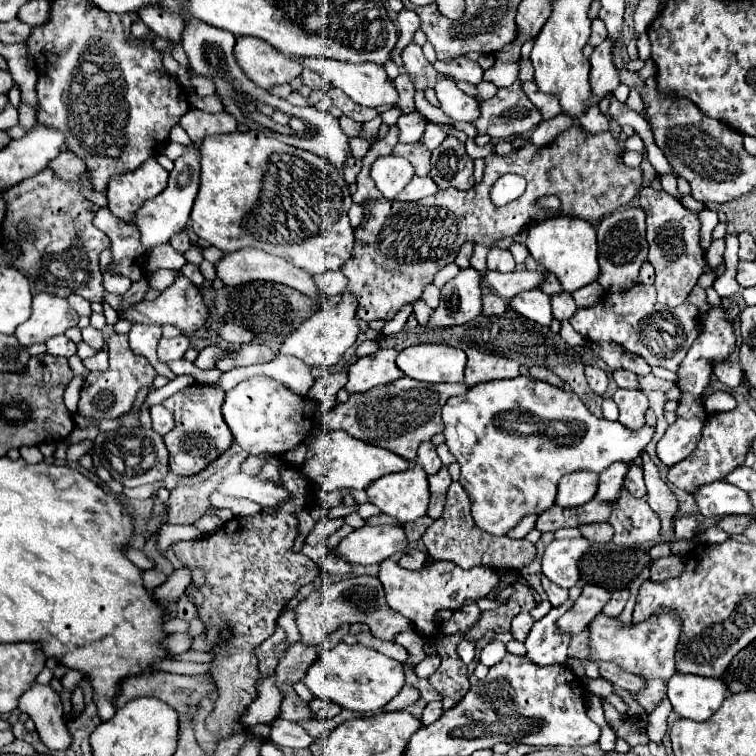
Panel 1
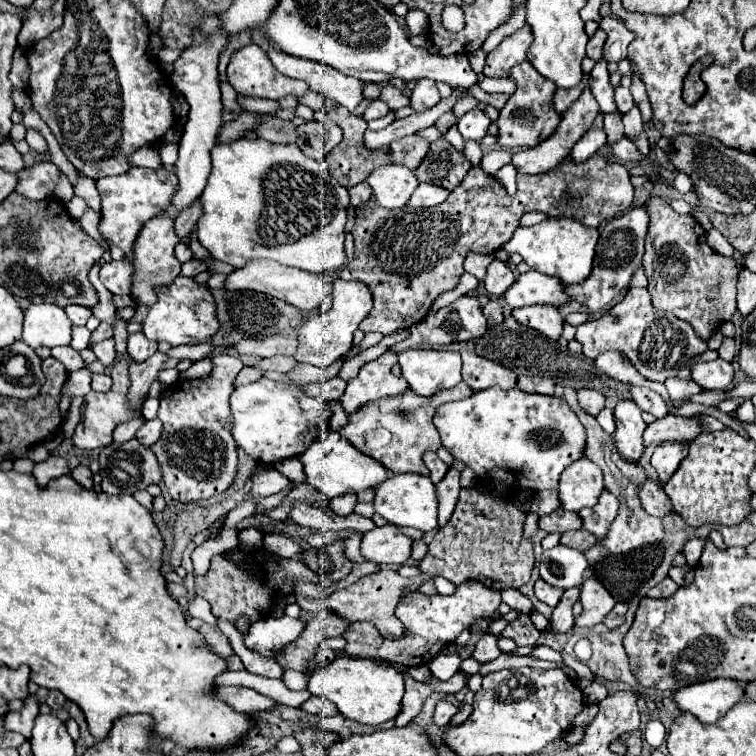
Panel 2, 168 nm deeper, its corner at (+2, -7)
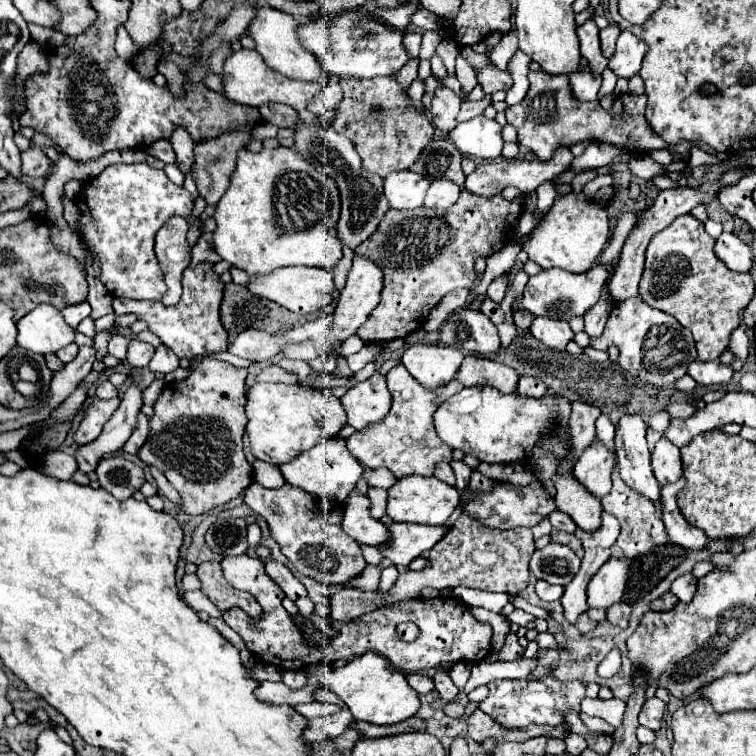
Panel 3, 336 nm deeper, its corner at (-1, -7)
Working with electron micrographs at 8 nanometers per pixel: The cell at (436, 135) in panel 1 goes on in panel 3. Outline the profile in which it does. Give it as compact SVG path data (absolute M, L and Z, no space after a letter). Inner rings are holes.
M486 94L482 100L476 100L476 102L464 100L464 102L462 102L462 108L460 108L460 114L458 114L458 120L460 120L460 122L466 122L466 120L470 120L470 118L476 118L476 116L480 116L480 114L486 110L486 106L490 106L490 104L492 104L492 96L490 96L490 94Z

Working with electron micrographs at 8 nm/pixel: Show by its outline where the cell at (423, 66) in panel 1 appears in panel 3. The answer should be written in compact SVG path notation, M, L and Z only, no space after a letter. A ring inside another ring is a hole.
M446 86L438 88L436 96L432 100L432 108L430 108L430 120L432 120L432 124L440 132L448 134L458 124L458 120L456 120L458 110L460 110L460 98L450 88L446 88Z

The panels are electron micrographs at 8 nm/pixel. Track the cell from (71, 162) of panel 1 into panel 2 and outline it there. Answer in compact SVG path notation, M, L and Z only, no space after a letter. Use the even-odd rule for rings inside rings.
M39 162L33 168L25 168L19 172L21 180L15 192L27 196L29 200L43 200L53 196L53 188L61 178L61 170L53 162Z

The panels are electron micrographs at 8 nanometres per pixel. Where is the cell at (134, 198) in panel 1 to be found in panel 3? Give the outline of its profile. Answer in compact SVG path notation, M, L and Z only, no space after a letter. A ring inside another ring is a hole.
M114 164L108 166L100 176L88 180L80 190L78 202L80 210L80 232L82 238L88 240L90 248L100 260L100 280L112 296L118 298L134 298L134 300L160 300L166 292L164 276L158 266L154 254L154 236L166 224L168 218L176 216L190 216L194 208L194 198L182 186L176 186L168 180L164 170L154 170L148 164Z

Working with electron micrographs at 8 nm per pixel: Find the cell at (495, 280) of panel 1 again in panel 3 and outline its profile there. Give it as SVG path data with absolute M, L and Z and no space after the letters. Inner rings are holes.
M596 262L588 272L582 272L582 274L570 274L560 268L544 270L536 276L530 276L524 296L522 296L522 306L536 316L564 320L564 322L568 322L574 316L584 316L600 300L602 288L604 288L608 276L612 274L610 270L612 270L610 266L604 266L600 262Z

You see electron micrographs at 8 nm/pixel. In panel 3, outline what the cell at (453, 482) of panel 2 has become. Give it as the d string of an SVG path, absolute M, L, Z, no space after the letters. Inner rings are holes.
M452 460L450 462L450 466L452 466L452 470L454 470L454 474L456 474L456 490L464 490L466 486L468 486L468 482L470 482L470 474L472 474L472 468L470 466L466 466L462 460Z

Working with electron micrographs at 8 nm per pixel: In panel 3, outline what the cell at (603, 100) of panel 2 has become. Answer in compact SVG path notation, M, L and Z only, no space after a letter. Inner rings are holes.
M586 20L578 30L580 40L580 54L588 60L588 66L592 72L602 74L602 70L608 66L608 60L600 52L600 38L598 38L598 26L594 20Z

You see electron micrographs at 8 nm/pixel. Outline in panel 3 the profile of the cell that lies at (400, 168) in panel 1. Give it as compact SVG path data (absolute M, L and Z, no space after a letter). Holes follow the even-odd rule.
M410 170L392 172L390 176L384 178L384 196L388 198L394 210L402 210L402 208L414 210L424 206L424 196L428 186L430 186L430 180Z

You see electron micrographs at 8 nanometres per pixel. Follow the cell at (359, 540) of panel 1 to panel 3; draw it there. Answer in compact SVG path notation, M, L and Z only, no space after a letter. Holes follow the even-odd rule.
M392 524L390 526L390 548L382 552L390 558L396 566L406 566L418 558L422 552L430 550L436 542L444 538L450 530L448 524L444 526L422 526L422 524Z

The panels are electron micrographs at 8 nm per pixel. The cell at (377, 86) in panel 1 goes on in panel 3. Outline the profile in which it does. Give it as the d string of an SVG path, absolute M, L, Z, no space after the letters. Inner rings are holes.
M262 6L256 10L254 22L250 22L248 36L254 40L254 44L256 44L254 48L258 50L258 54L264 58L264 62L272 70L276 70L284 76L292 76L294 80L318 80L324 74L320 60L302 46L300 36L298 36L296 18L292 18L280 10L274 10L270 6Z

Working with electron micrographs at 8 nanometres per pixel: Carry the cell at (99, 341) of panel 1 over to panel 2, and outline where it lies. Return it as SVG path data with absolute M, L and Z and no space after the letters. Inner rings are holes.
M111 338L111 340L103 340L103 342L93 344L91 350L95 352L97 360L103 362L105 366L111 366L111 364L115 362L115 358L117 358L117 354L115 354L115 340L113 340L113 338Z

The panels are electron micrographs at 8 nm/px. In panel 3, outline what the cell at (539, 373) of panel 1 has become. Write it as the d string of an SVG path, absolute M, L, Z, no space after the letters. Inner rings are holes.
M522 376L518 380L518 394L530 396L530 398L542 398L546 394L546 386L542 380L532 376Z

